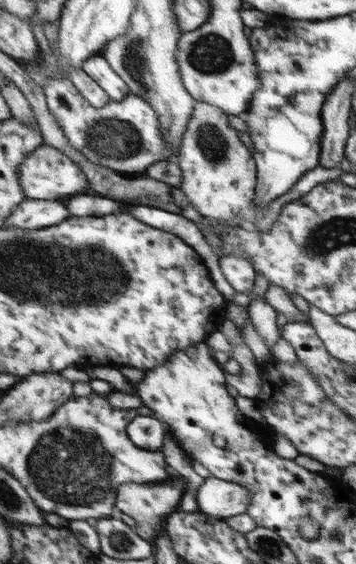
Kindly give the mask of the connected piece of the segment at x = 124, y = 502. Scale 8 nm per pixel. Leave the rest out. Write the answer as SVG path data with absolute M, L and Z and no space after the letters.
M181 478L170 479L162 484L126 483L117 492L116 510L136 520L136 524L138 524L137 528L135 528L136 534L155 547L156 539L162 536L162 530L166 530L167 518L180 508L186 491L186 481Z

